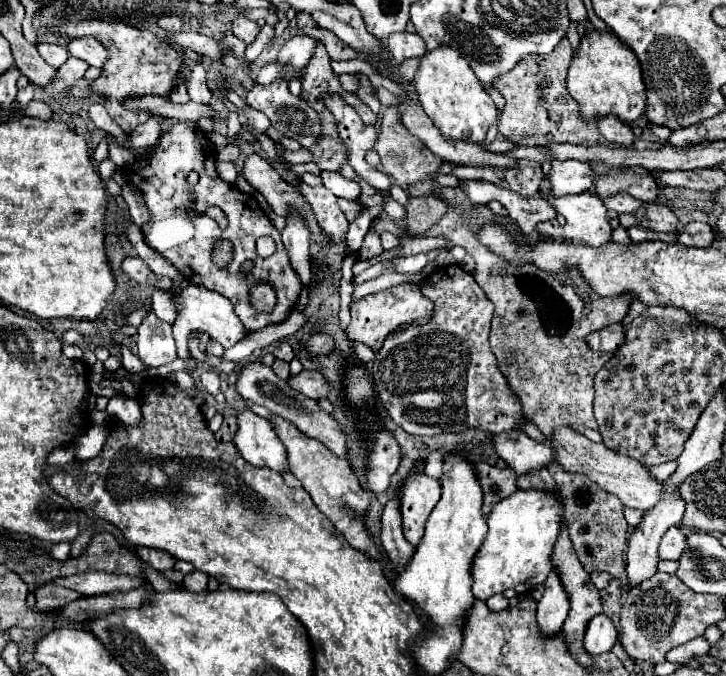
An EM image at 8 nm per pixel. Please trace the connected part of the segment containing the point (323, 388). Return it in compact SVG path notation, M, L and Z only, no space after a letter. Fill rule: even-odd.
M301 370L297 376L289 376L287 384L307 398L327 398L327 382L319 372Z

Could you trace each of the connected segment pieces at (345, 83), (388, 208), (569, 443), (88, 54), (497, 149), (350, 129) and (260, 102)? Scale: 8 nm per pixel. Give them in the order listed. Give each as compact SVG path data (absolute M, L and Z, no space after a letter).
M341 74L341 76L339 76L339 82L341 82L343 90L347 90L347 92L357 92L359 86L361 86L357 74Z
M387 200L385 202L385 206L383 206L383 210L385 210L385 214L389 216L389 218L393 218L395 222L401 222L403 218L405 218L405 208L399 204L399 202L395 202L395 200Z
M567 426L555 428L551 434L551 442L555 444L553 462L557 462L565 472L585 474L591 482L599 484L603 490L615 494L625 506L639 508L641 512L645 512L649 510L649 506L653 506L653 502L657 502L657 480L649 474L649 470L641 462L609 450L605 444L595 444Z
M93 36L71 40L67 50L75 58L85 58L85 62L89 62L91 66L103 66L107 56L109 56L105 46L97 38L93 38Z
M493 140L493 142L479 142L479 146L483 150L489 150L489 152L495 152L495 154L501 154L501 152L507 152L511 150L515 144L513 142L505 142L505 140Z
M337 94L325 96L325 104L337 120L337 130L349 150L349 164L353 166L353 170L359 176L363 176L375 190L389 192L391 178L365 162L367 150L371 150L377 140L375 126L365 126L363 120L359 118L359 114L355 112L355 108L349 106L347 102L343 102Z
M273 82L273 84L265 86L265 88L255 86L255 88L251 88L251 92L247 94L247 102L249 102L249 106L253 106L255 110L267 114L269 120L271 120L271 124L273 124L273 128L279 130L283 136L297 140L297 142L301 144L301 148L313 150L313 148L317 146L317 142L319 142L319 138L321 138L321 118L319 118L319 114L317 114L307 102L303 102L300 97L293 96L293 94L287 90L287 82Z

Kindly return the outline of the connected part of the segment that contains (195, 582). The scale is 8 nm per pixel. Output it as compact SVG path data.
M193 570L191 574L185 576L183 584L185 584L189 590L193 590L193 592L201 592L201 590L207 588L207 578L209 578L207 574L203 574L203 572L199 572L199 570Z

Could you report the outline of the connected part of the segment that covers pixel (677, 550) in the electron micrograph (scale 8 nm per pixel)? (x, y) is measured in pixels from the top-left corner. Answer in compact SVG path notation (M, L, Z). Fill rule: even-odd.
M673 526L665 532L659 544L659 558L661 560L677 560L681 556L681 550L685 548L685 534L679 526Z

